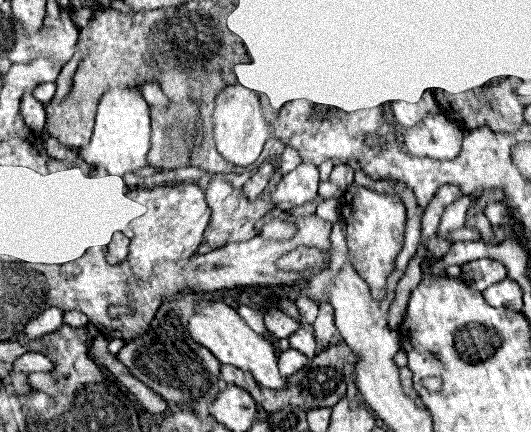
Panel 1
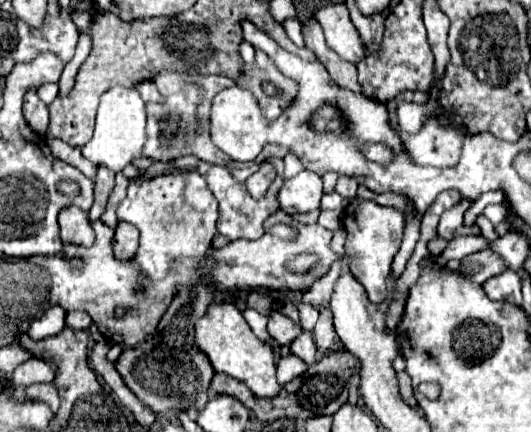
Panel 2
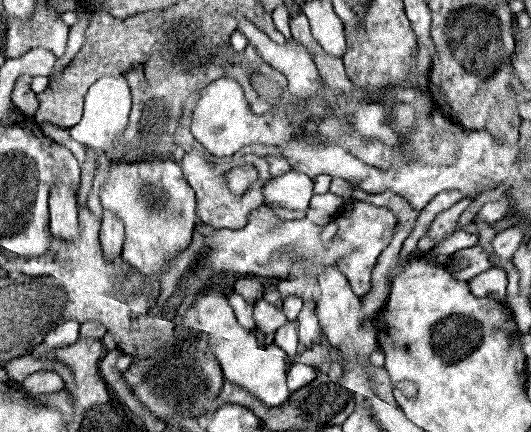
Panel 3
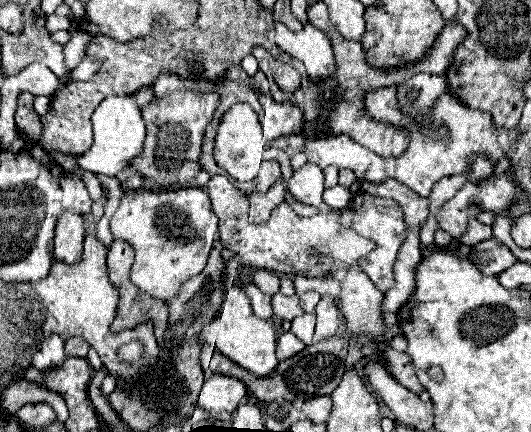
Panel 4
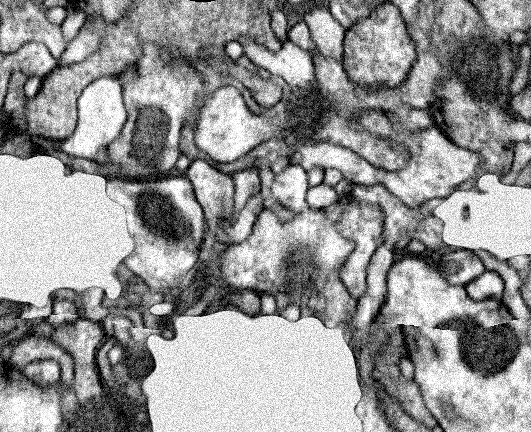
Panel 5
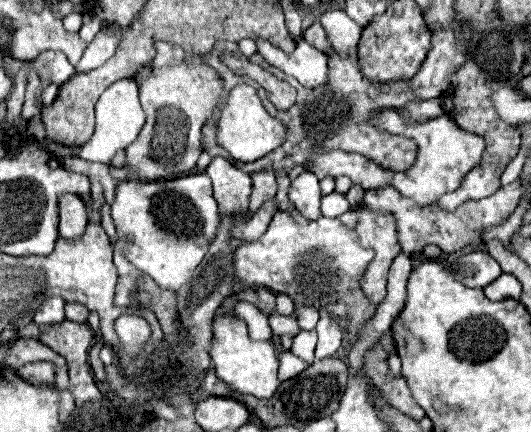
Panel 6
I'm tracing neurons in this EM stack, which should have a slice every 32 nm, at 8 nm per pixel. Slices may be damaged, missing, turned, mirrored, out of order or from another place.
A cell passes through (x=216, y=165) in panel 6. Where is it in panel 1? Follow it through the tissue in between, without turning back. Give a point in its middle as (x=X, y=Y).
(x=232, y=222)

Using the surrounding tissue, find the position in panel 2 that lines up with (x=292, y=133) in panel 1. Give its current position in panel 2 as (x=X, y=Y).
(x=293, y=139)

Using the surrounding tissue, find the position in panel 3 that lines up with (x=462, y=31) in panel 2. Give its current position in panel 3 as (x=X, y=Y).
(x=445, y=21)

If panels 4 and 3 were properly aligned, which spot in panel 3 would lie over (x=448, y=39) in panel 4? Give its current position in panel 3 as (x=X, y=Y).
(x=423, y=55)

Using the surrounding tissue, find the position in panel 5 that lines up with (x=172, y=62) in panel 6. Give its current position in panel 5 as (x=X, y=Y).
(x=157, y=63)

